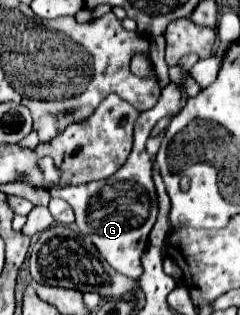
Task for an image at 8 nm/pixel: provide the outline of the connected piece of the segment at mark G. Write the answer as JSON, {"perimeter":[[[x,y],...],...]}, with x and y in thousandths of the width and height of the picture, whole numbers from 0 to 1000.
{"perimeter":[[[708,260],[675,279],[675,298],[625,349],[583,356],[567,394],[558,394],[558,470],[517,514],[517,527],[467,552],[442,571],[383,571],[350,590],[258,590],[258,597],[208,597],[217,622],[267,629],[308,679],[317,679],[317,717],[342,749],[375,756],[383,775],[408,787],[408,800],[483,851],[483,863],[575,889],[592,876],[592,806],[617,794],[617,737],[633,730],[633,711],[650,705],[658,648],[650,648],[650,603],[633,578],[633,508],[608,483],[600,457],[625,438],[633,400],[700,362],[742,362],[758,337],[775,330],[775,292]]]}

